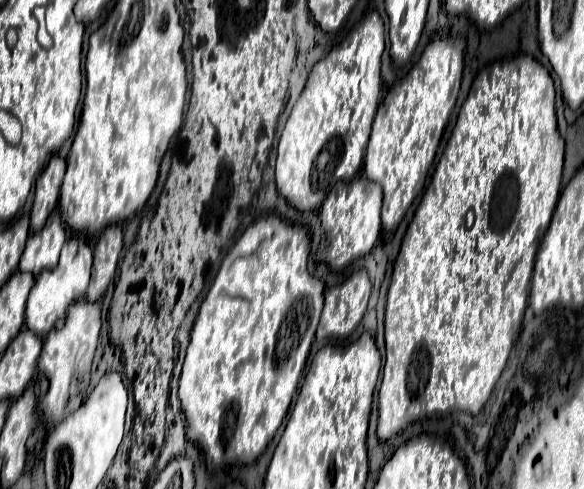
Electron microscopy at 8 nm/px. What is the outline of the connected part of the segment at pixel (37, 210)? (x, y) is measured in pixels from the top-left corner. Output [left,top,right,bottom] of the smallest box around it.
[31,157,65,233]

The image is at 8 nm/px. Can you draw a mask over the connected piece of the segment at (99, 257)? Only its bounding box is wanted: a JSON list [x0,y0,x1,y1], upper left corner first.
[87,225,123,301]

